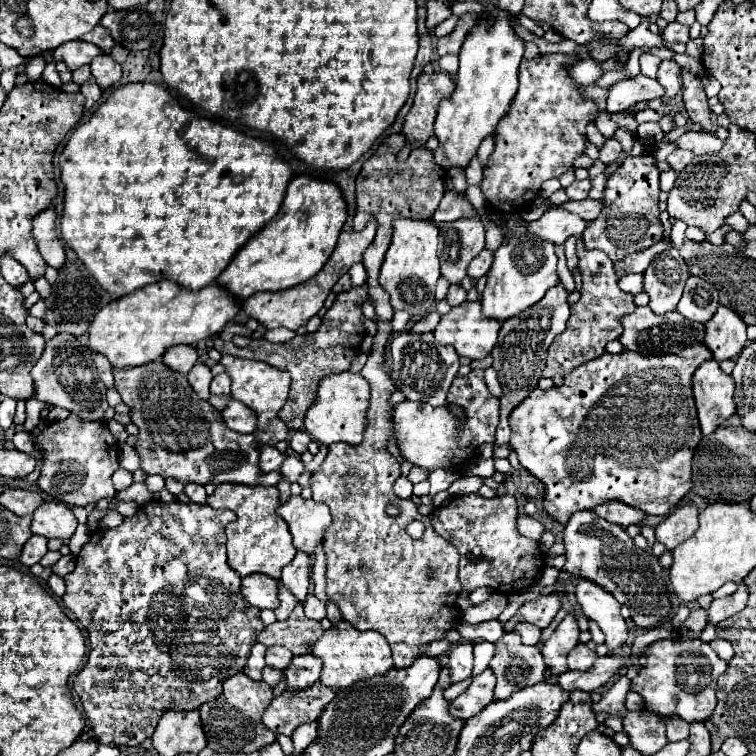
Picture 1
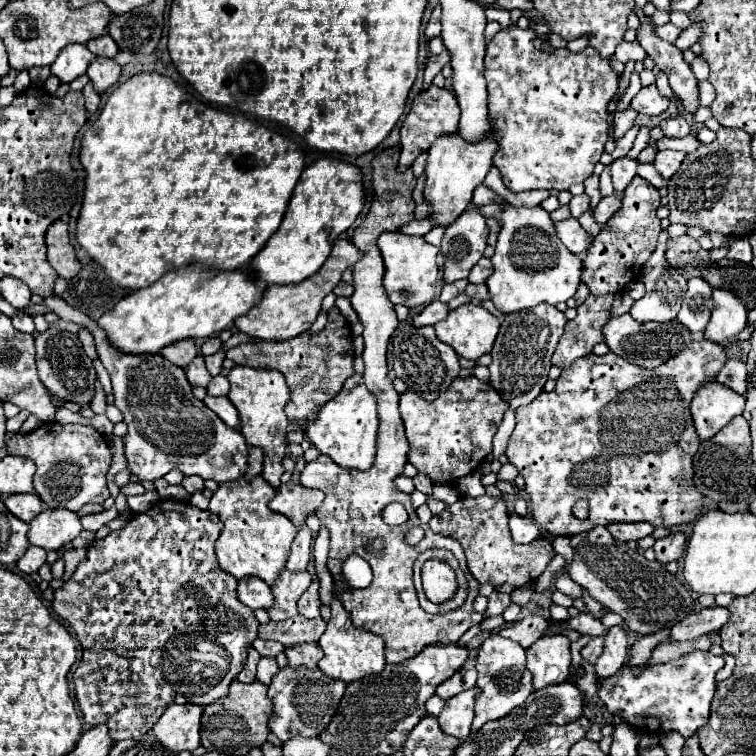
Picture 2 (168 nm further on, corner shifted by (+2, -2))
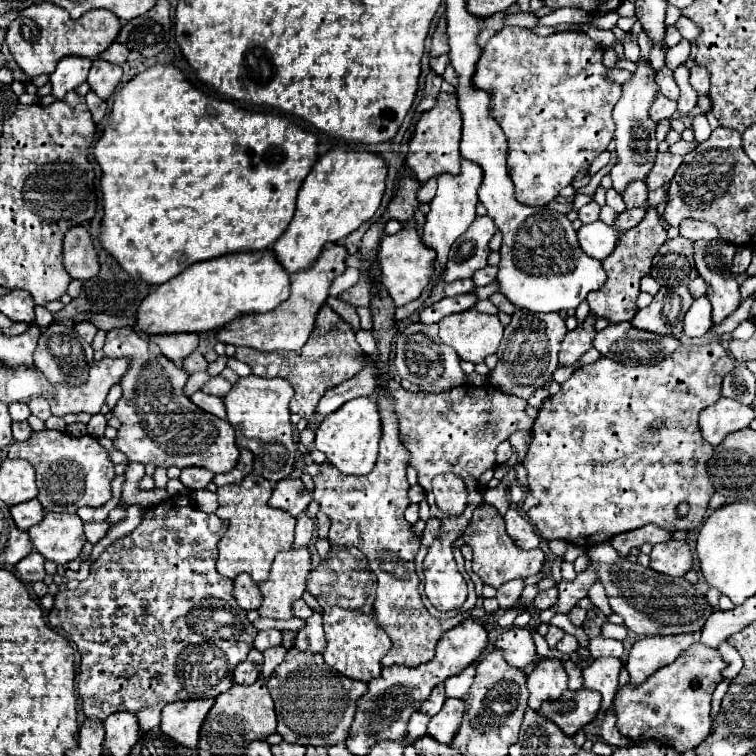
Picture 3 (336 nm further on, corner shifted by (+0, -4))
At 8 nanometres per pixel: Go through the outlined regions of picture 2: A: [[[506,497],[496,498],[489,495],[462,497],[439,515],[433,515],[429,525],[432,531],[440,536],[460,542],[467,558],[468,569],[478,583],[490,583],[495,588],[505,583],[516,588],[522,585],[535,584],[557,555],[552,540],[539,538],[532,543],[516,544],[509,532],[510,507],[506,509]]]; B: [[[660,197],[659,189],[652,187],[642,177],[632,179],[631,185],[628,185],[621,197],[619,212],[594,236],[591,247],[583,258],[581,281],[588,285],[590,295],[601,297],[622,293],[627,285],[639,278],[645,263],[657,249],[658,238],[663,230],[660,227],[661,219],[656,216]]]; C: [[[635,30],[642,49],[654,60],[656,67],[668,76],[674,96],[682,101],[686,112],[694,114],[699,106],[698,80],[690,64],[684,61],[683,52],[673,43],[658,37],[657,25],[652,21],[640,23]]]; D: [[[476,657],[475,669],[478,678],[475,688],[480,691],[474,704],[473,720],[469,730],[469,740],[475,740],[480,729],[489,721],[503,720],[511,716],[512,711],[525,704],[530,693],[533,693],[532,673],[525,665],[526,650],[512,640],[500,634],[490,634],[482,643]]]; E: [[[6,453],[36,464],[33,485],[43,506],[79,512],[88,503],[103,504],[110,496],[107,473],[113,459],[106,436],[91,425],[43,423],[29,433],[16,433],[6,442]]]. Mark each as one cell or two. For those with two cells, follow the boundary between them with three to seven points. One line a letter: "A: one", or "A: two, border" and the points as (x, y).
A: one
B: one
C: one
D: one
E: one

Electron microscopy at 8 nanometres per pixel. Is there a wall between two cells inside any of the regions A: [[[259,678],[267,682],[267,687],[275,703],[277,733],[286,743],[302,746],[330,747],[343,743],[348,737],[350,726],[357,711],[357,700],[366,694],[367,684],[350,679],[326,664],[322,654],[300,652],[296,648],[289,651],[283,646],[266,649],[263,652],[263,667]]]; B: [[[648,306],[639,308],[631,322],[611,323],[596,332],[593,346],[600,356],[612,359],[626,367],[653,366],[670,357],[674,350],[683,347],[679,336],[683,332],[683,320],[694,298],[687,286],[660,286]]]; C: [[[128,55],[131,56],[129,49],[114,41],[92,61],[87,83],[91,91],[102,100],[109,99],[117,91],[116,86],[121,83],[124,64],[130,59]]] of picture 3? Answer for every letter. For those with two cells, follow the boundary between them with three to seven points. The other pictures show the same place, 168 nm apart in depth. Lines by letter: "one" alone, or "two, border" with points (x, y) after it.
A: two, border (287, 651), (275, 667), (267, 682)
B: two, border (630, 324), (638, 329), (678, 336)
C: two, border (97, 58), (103, 58), (123, 67)

